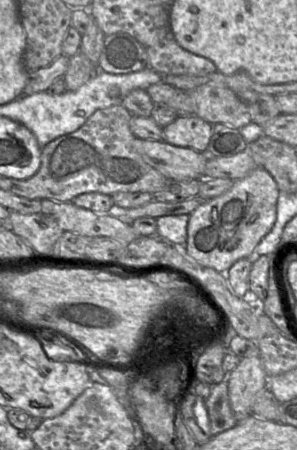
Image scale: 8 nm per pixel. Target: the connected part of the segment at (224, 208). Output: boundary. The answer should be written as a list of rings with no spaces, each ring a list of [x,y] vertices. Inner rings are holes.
[[[256,167],[249,175],[234,181],[232,187],[218,197],[202,202],[190,215],[187,224],[185,250],[199,264],[220,273],[228,269],[239,259],[253,258],[254,250],[261,240],[271,231],[277,218],[277,200],[280,190],[264,168]]]

